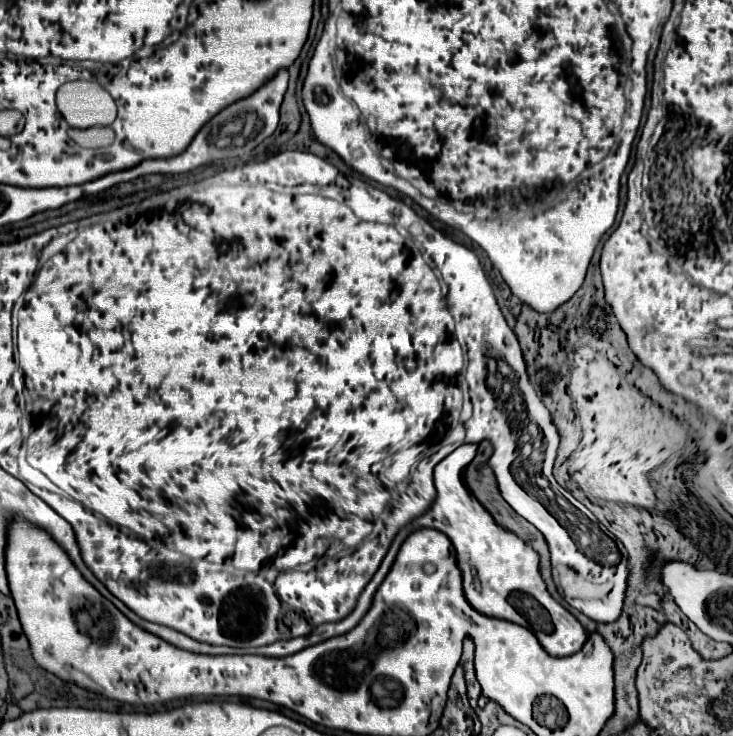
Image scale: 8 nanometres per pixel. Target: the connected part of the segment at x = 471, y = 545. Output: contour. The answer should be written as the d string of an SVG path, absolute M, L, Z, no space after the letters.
M464 443L436 465L436 501L424 515L414 519L412 525L416 529L432 527L450 537L456 549L458 567L462 569L466 599L472 603L472 607L476 607L484 615L500 617L528 627L538 637L546 653L550 653L552 657L574 655L586 643L588 633L568 609L564 609L550 597L540 575L538 553L518 535L498 525L496 519L482 507L482 503L470 493L464 483L464 469L476 457L476 451L476 443Z

